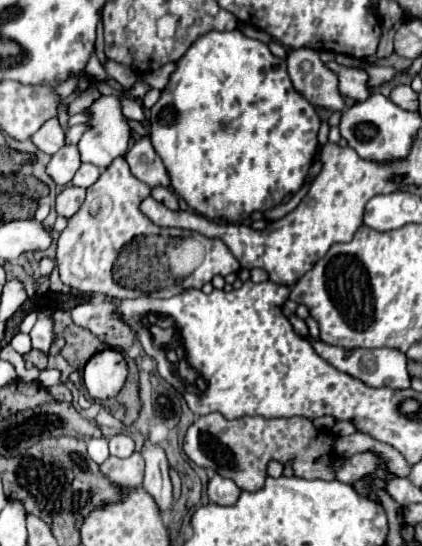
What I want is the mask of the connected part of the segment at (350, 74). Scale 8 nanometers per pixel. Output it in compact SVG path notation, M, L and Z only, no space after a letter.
M327 62L327 66L339 74L339 88L343 96L349 96L353 100L365 100L371 94L369 74L365 70L345 68L345 66L339 66L337 62Z

